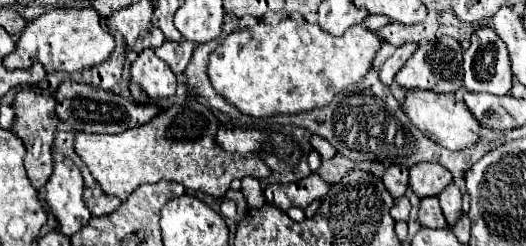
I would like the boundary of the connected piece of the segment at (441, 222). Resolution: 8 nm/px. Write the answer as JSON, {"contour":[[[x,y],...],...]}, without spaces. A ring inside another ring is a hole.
{"contour":[[[430,196],[430,198],[422,200],[420,210],[418,210],[418,218],[420,218],[420,224],[426,226],[426,228],[446,228],[448,226],[436,196]]]}

